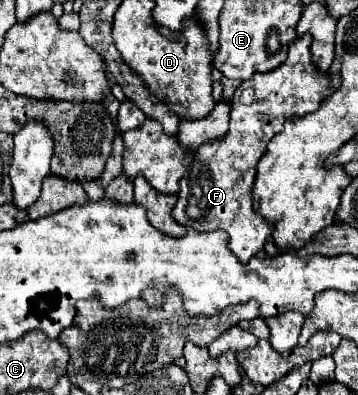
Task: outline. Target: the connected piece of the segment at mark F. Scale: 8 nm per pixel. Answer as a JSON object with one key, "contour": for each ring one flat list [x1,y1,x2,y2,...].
{"contour":[[299,37,291,43,289,57,279,69,259,73,243,81,231,99,231,121,227,137,211,141,193,155,185,177,181,179,179,199,173,207,173,219,195,231,223,229,229,233,229,247,241,263,247,263,257,251,263,249,271,237,273,227,253,211,251,189,257,171,257,161,263,157,267,143,275,137,283,123,291,117,303,117,319,109,319,103,335,87,335,81,315,71,309,53,311,37]]}

